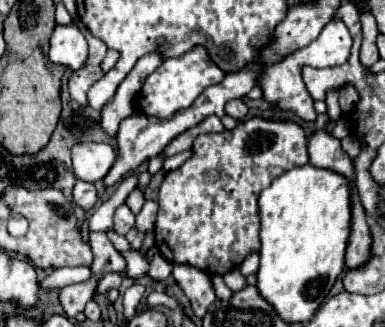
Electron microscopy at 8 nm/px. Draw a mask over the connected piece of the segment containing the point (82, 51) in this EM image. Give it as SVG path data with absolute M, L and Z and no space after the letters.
M75 24L55 26L47 58L51 64L61 64L71 72L87 64L87 42Z

